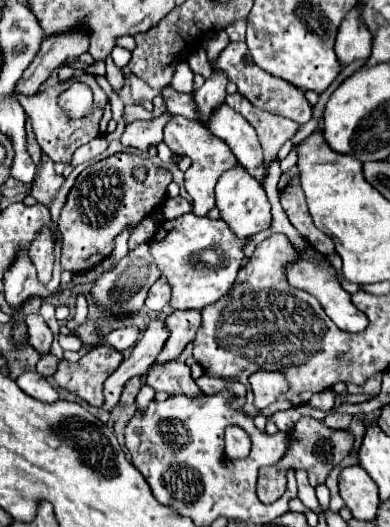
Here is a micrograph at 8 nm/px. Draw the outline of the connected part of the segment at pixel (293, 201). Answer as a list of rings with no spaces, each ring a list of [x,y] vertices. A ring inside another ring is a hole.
[[[292,166],[288,172],[284,172],[280,176],[278,182],[278,190],[280,190],[280,202],[282,208],[288,214],[290,224],[320,252],[320,254],[334,254],[334,242],[330,240],[330,236],[326,236],[324,232],[320,232],[310,214],[308,214],[308,206],[306,206],[306,198],[300,186],[300,174],[298,174],[298,166]]]

